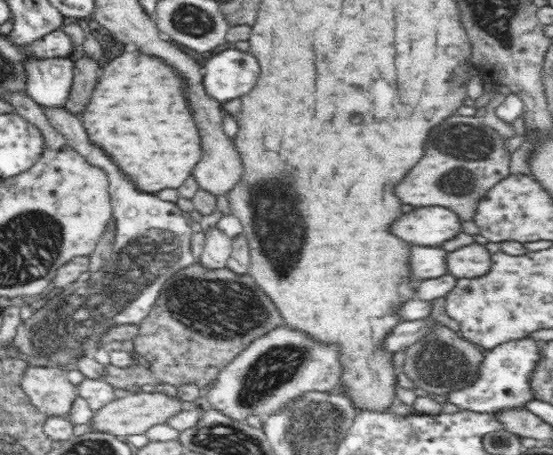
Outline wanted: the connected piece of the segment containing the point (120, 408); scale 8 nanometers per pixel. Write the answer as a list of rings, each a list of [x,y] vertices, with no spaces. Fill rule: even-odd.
[[[157,391],[128,393],[125,397],[107,403],[103,408],[93,410],[90,428],[93,432],[108,433],[118,439],[124,439],[130,435],[146,434],[154,425],[167,424],[181,409],[182,404],[178,397],[168,397]]]

